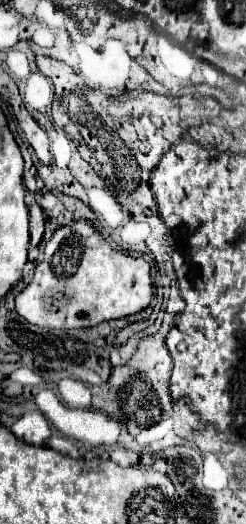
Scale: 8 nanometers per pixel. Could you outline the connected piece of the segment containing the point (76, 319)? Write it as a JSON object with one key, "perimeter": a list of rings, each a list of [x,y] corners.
{"perimeter":[[[72,221],[70,225],[60,227],[46,243],[44,261],[36,267],[32,283],[16,297],[16,313],[24,317],[28,323],[34,323],[38,327],[68,331],[68,329],[94,327],[110,319],[124,319],[136,315],[150,305],[152,295],[154,291],[152,291],[150,267],[144,259],[136,259],[112,249],[90,223]]]}

